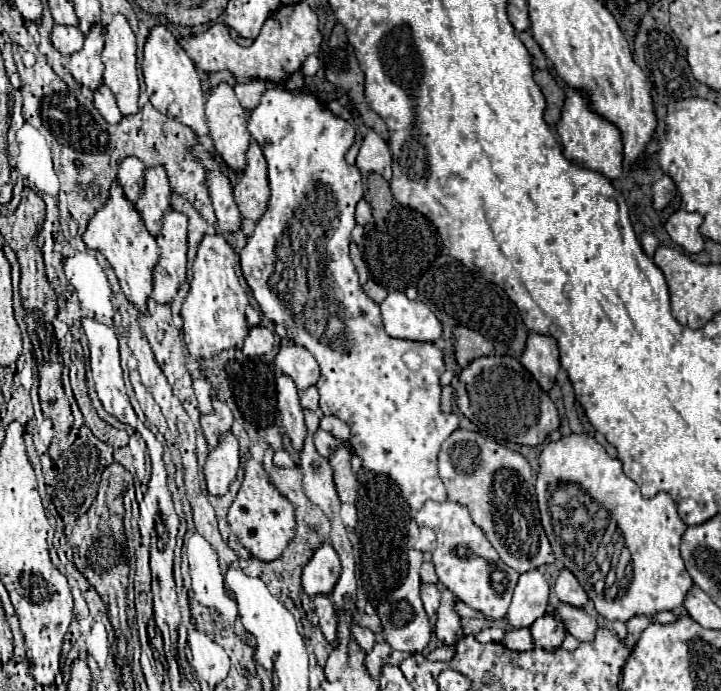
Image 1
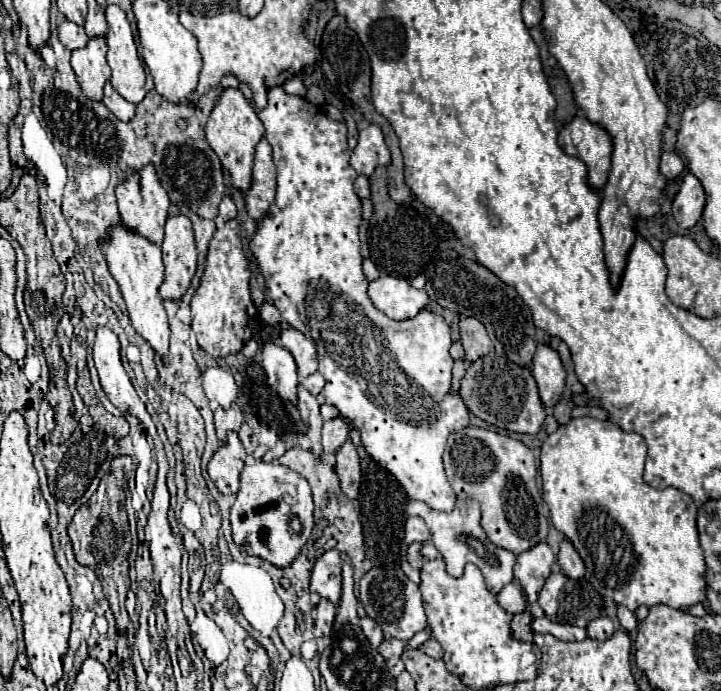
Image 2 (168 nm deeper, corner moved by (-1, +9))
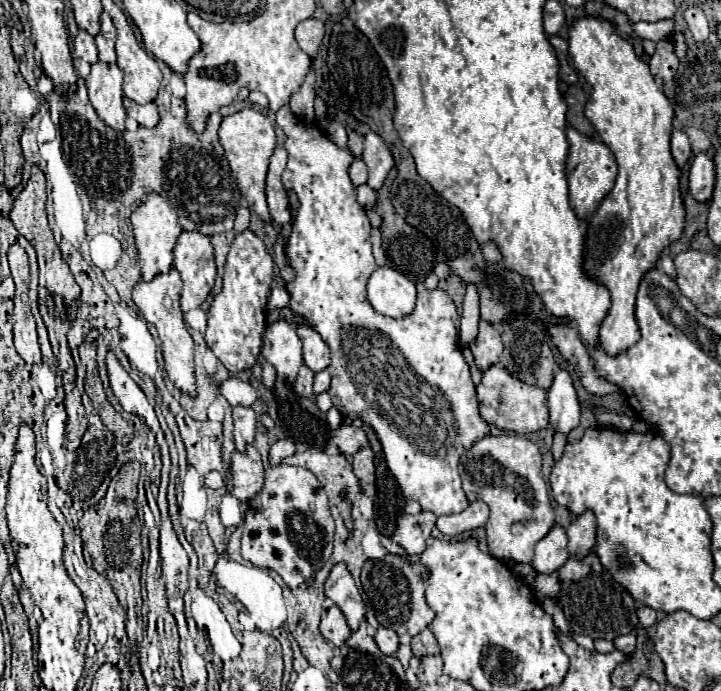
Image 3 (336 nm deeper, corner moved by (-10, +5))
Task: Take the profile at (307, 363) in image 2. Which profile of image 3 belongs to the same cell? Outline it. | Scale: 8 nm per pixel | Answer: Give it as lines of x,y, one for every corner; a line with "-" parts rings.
298,326
298,336
302,342
302,354
304,354
304,364
312,370
312,372
320,372
326,370
330,364
330,350
324,344
324,340
320,338
320,334
316,330
312,330
310,326

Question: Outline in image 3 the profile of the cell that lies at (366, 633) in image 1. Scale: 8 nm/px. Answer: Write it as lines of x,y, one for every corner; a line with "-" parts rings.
380,626
380,628
376,630
374,640
376,640
378,648
380,648
384,654
388,654
388,656
392,656
392,654
396,652
396,648
398,648
398,634
396,634
392,628

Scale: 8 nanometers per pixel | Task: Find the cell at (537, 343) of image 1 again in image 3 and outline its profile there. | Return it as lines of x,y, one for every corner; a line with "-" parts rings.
556,370
552,386
548,388
546,406
550,410
550,424
554,426
554,430
568,434
572,428
578,426
580,404
568,370

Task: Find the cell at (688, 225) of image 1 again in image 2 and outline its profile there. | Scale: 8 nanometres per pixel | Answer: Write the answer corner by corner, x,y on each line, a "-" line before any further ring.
687,174
683,178
681,190
677,192
677,196
673,200
673,216
675,216
677,224
687,230
687,228
695,226
695,222
701,218
703,208
705,208
703,186
693,174

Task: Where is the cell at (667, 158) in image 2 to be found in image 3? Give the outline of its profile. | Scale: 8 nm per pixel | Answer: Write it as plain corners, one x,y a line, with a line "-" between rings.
674,130
672,132
672,156
674,156
674,162
678,168
682,168
688,158
690,158
692,150
690,150
690,142
688,142
688,136
680,130

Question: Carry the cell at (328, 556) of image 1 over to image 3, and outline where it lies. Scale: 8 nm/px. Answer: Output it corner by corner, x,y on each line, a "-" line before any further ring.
344,562
334,564
334,568
332,568
332,572
326,580
326,586
324,586
324,594
330,600
334,600
334,604
344,612
344,616
348,620
348,626
352,630
356,630
360,620
364,618
366,610
364,610
362,596
360,596
356,584
354,584
354,578
348,572

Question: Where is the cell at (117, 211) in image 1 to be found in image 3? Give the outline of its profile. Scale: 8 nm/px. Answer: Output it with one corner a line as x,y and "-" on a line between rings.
176,268
168,270
168,272
162,272
162,274
156,274
150,282
146,280
138,280
132,288
132,300
134,304
138,306
140,314
144,316
144,320
156,328
158,336
160,336
160,342
162,342
162,356
164,356
164,368
166,368
166,374
170,378
170,382
194,396
196,394
196,380
194,380
194,342
192,342
192,336
188,334
186,326
184,326
184,320
182,320
182,310
180,310
180,288
182,288
182,280
180,280
180,274
176,272

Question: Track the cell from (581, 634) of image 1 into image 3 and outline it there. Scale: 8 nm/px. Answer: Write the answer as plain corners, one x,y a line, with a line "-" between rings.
624,634
624,636
616,636
614,640
614,648
626,652
626,654
632,654
634,648
636,648
636,636
634,634

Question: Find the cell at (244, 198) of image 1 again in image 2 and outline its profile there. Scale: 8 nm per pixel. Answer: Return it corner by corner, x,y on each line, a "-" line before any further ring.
265,138
257,144
255,152
255,164
253,164
253,182
249,192
245,192
247,200
247,212
253,220
261,220
273,198
275,198
275,164
271,158
271,144
267,144

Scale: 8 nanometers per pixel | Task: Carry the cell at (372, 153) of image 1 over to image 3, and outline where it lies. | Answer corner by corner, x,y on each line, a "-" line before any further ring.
376,132
366,134
362,160
368,166
368,186
378,190
382,186
386,174
394,166
394,158
392,158
392,152
388,150
388,146
384,144
384,140

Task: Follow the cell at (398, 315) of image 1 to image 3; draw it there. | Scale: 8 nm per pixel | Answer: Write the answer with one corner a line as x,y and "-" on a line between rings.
382,266
368,280
368,300
372,308
390,318
404,318
416,306
416,284
404,274

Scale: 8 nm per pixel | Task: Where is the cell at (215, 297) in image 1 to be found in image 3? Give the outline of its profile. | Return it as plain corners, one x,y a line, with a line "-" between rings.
244,230
236,234
224,264
224,286
210,304
208,328
204,334
208,348
230,374
252,368
260,354
262,334
266,330
266,302
272,284
272,268
272,256
266,252
264,242
254,232

